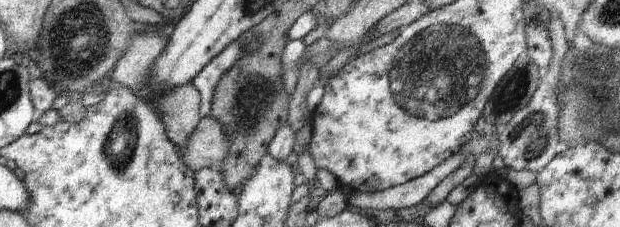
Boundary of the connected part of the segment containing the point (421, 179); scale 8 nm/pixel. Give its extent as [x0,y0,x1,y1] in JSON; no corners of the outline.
[348,152,468,209]

